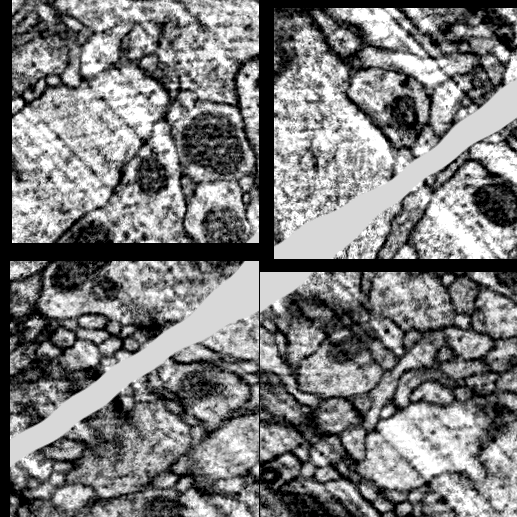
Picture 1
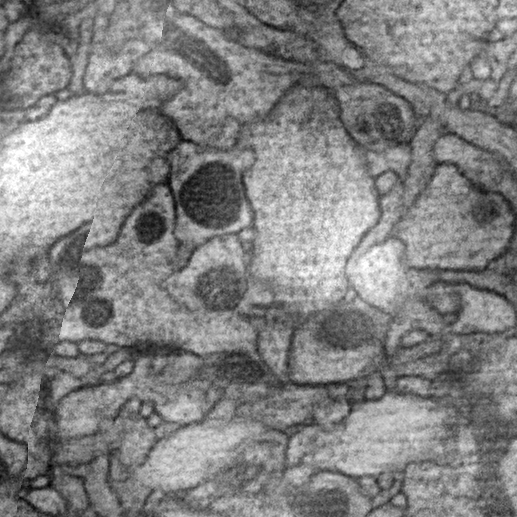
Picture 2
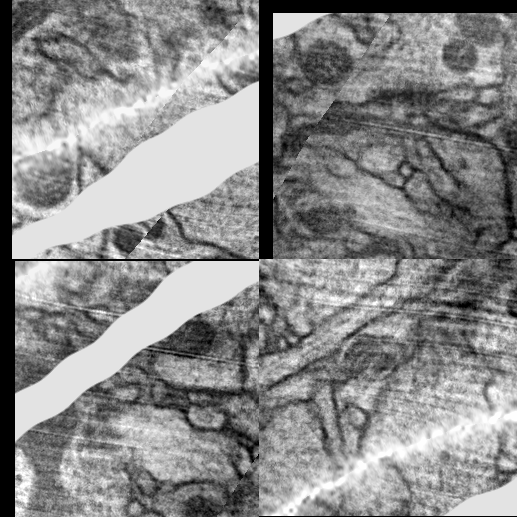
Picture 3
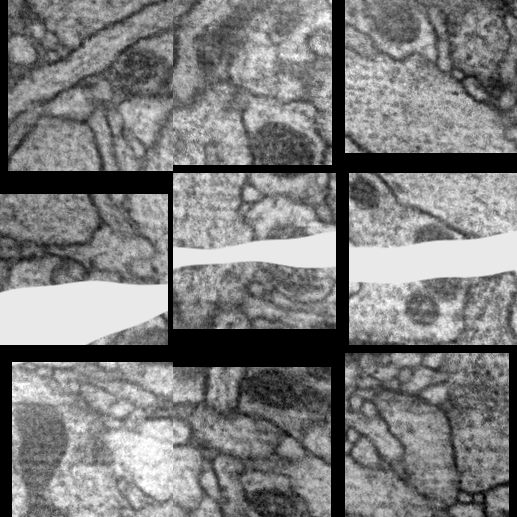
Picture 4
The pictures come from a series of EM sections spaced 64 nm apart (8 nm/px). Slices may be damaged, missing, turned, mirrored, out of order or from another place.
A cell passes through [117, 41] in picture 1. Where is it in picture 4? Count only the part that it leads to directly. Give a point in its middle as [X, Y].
[397, 25]

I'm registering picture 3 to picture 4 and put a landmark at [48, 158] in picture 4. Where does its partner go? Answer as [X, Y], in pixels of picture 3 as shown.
[274, 437]

